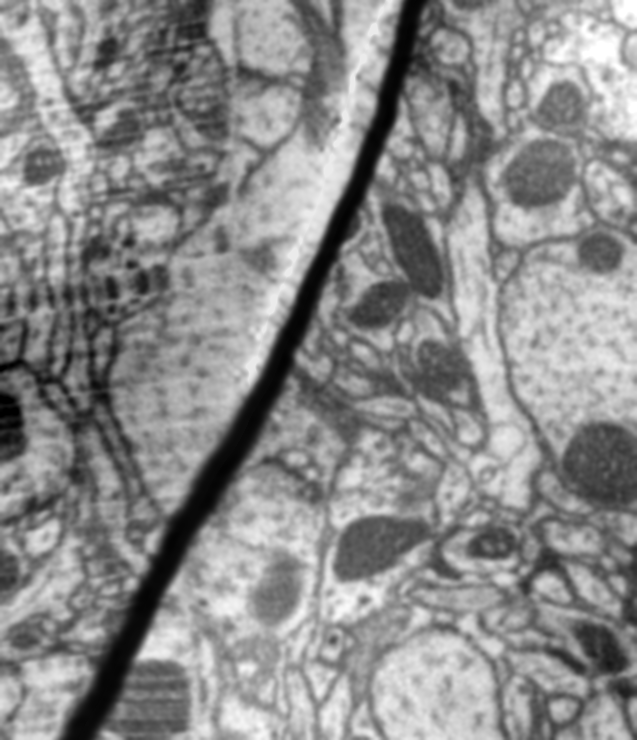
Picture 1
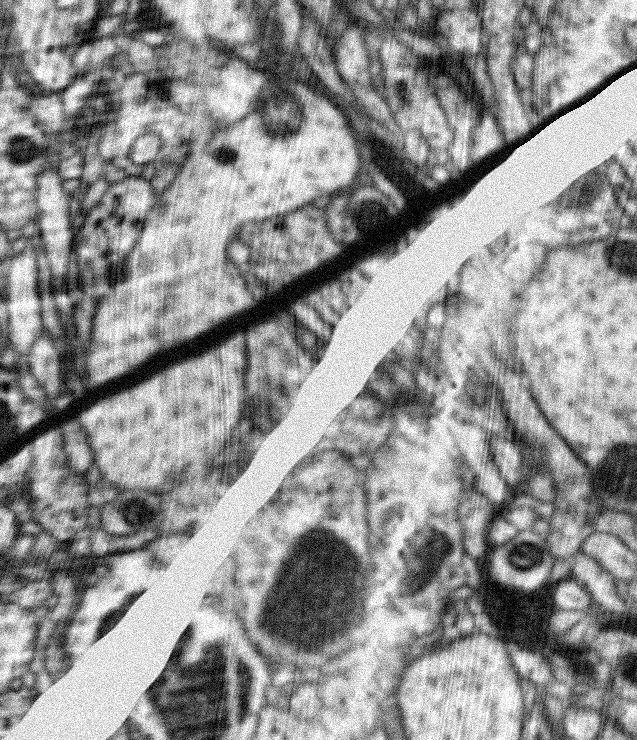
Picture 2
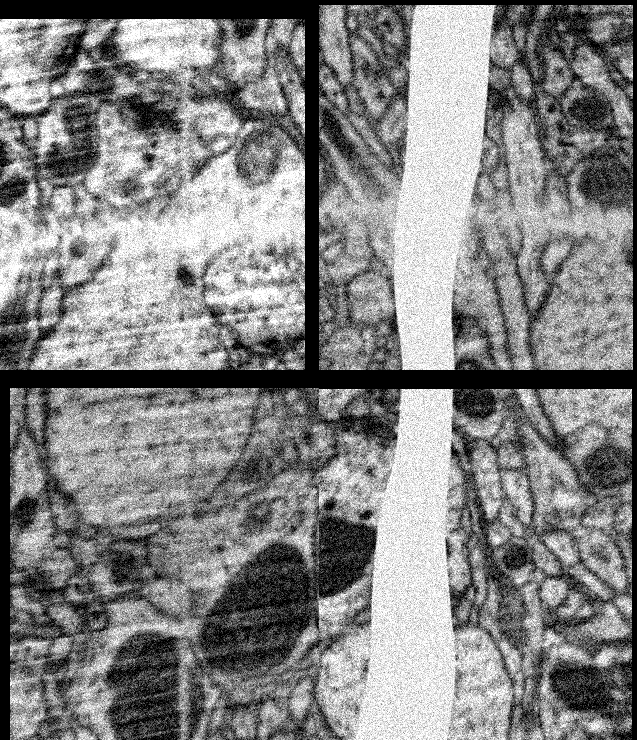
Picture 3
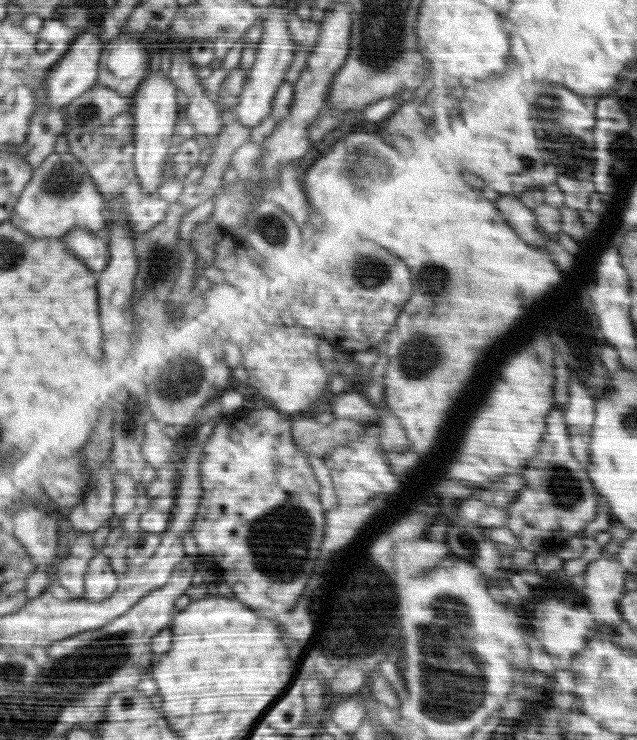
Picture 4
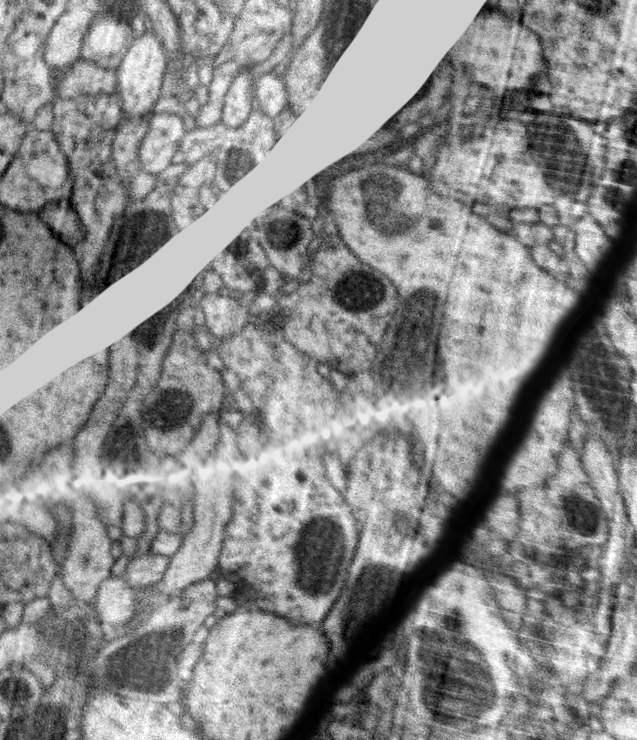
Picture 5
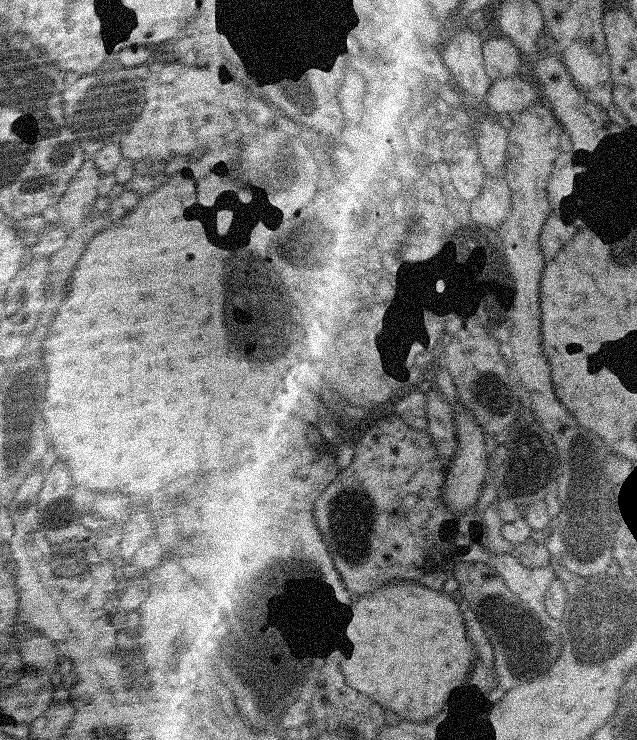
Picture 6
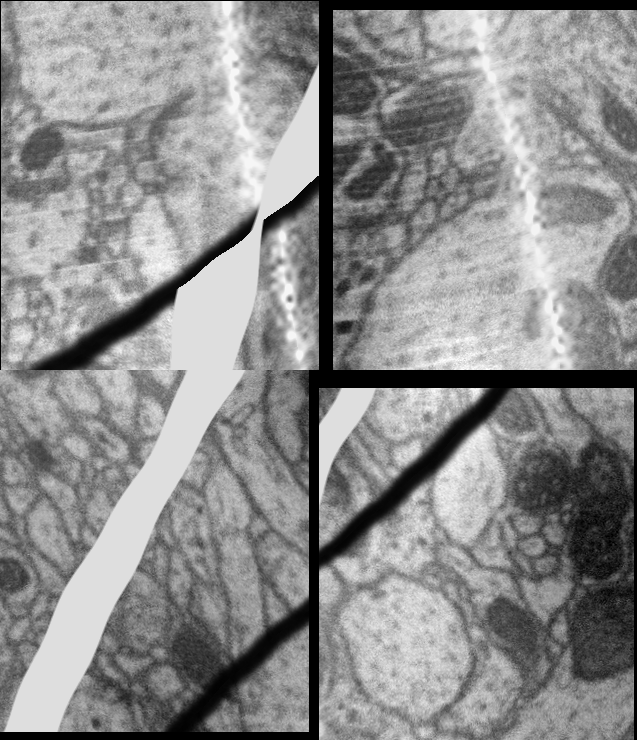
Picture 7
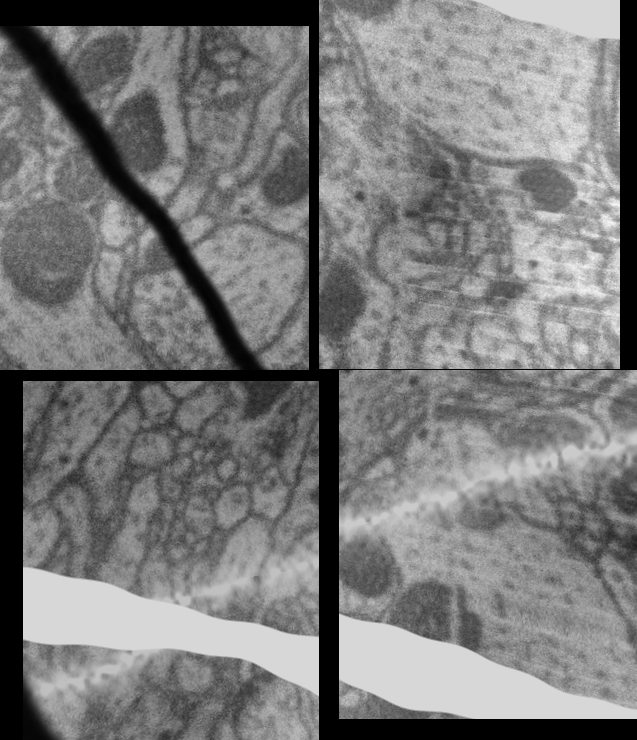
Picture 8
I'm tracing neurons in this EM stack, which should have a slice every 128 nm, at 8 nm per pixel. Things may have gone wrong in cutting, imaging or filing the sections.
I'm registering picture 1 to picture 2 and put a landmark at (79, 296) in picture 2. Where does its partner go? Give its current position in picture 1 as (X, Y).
(99, 302)

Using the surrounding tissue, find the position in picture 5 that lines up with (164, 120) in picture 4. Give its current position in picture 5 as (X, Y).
(147, 104)

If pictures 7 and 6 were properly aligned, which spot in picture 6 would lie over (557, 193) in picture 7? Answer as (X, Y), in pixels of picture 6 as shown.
(236, 163)

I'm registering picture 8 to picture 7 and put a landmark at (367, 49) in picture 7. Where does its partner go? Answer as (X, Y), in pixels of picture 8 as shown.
(606, 374)

